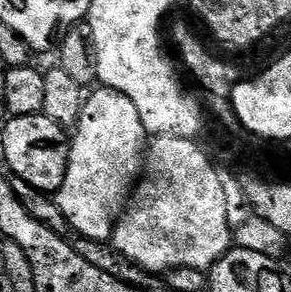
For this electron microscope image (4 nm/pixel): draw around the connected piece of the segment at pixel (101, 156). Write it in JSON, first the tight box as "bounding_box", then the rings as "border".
{"bounding_box":[55,87,147,243],"border":[[[104,87],[94,88],[92,92],[86,96],[81,117],[77,120],[77,134],[72,134],[67,175],[55,200],[70,230],[78,233],[78,238],[109,243],[123,206],[130,200],[142,176],[147,134],[143,119],[139,119],[139,110],[127,95]]]}

